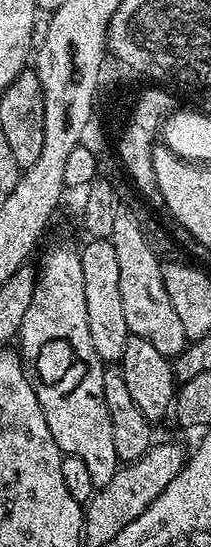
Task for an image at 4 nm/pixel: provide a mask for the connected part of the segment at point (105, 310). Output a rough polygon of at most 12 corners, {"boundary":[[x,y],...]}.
{"boundary":[[109,239],[79,249],[89,339],[119,363],[131,332]]}

